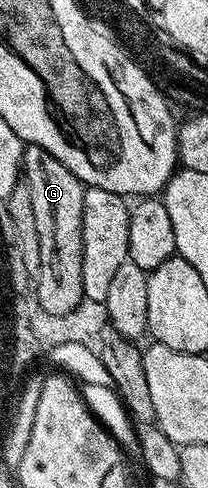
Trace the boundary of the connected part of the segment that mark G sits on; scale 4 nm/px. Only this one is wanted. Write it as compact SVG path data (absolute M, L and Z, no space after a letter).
M26 146L21 153L23 181L27 189L31 189L31 202L35 212L35 226L39 233L39 273L35 277L35 295L37 303L45 315L67 315L80 306L85 299L83 293L83 277L81 276L81 254L83 253L83 197L85 184L79 182L75 173L63 165L63 161L55 161L47 149Z

